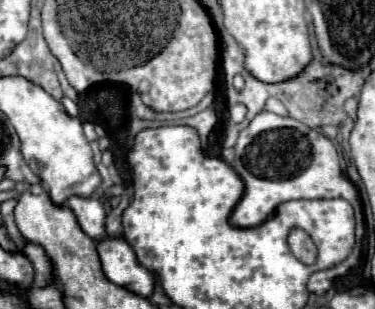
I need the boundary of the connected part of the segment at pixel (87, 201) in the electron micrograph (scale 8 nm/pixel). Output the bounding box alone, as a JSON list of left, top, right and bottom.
[65,196,105,240]

